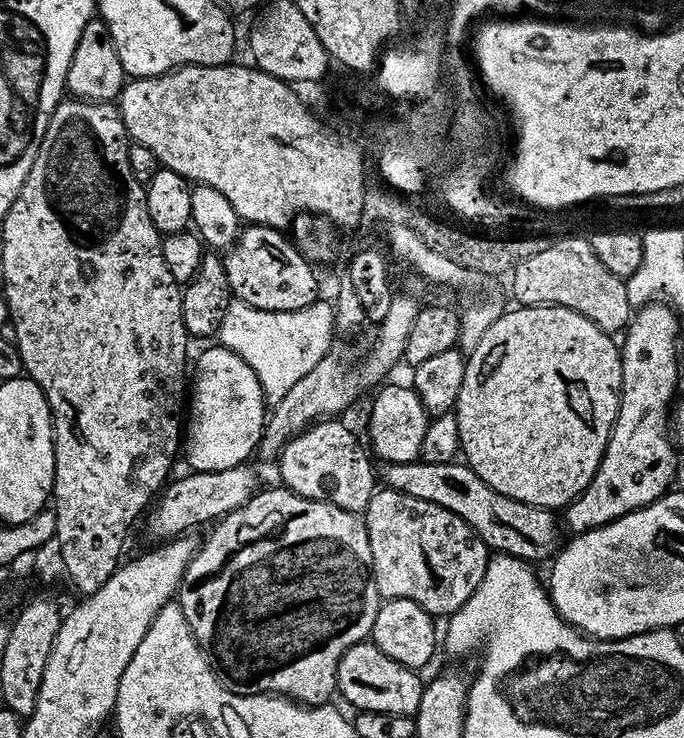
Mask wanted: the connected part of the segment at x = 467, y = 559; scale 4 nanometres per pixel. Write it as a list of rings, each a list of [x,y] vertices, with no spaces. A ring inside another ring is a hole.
[[[384,486],[372,493],[362,519],[370,538],[372,577],[384,600],[418,602],[433,618],[447,618],[478,590],[490,549],[458,514]]]

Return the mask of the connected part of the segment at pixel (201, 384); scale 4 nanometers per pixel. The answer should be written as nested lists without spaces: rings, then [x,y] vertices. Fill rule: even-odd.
[[[215,347],[206,349],[194,364],[194,383],[186,412],[187,467],[193,472],[221,472],[245,463],[248,455],[257,451],[266,423],[264,391],[254,370],[237,352]]]

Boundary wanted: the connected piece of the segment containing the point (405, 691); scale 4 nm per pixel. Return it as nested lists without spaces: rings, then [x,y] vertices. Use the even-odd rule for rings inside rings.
[[[371,642],[355,644],[342,654],[342,662],[338,662],[338,678],[336,687],[339,695],[344,695],[348,704],[353,704],[353,709],[365,712],[366,710],[382,710],[386,714],[406,714],[415,717],[422,702],[425,681],[419,680],[413,669],[394,662],[378,646]]]

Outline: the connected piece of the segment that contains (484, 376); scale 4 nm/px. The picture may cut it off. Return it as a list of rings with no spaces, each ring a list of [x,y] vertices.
[[[516,306],[505,311],[482,337],[478,348],[466,357],[466,374],[462,374],[462,390],[458,390],[458,402],[455,406],[458,422],[458,438],[463,463],[486,482],[498,494],[506,494],[506,498],[514,498],[518,502],[526,502],[530,506],[563,510],[573,504],[590,486],[594,474],[604,457],[612,428],[616,425],[616,415],[620,405],[620,383],[622,382],[622,366],[620,365],[621,349],[609,333],[604,332],[590,318],[578,314],[569,308],[555,306]]]

